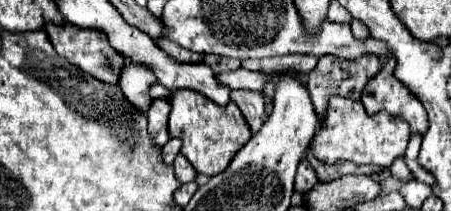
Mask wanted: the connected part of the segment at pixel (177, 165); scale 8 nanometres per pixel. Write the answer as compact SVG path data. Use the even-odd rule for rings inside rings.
M177 154L175 162L173 162L173 168L175 168L175 176L181 184L187 184L187 182L195 180L195 176L197 176L195 168L189 164L189 160L183 154Z

